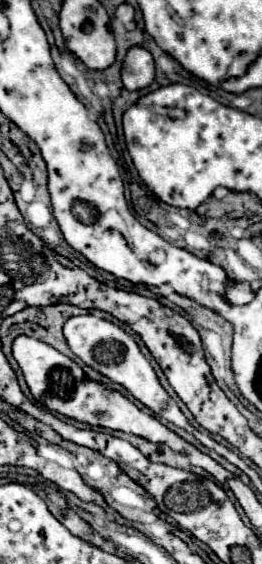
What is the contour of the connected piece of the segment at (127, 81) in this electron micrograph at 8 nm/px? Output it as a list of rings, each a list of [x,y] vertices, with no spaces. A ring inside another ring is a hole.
[[[141,46],[129,48],[125,62],[123,62],[123,86],[127,90],[141,90],[147,88],[155,78],[155,64],[149,50]]]

